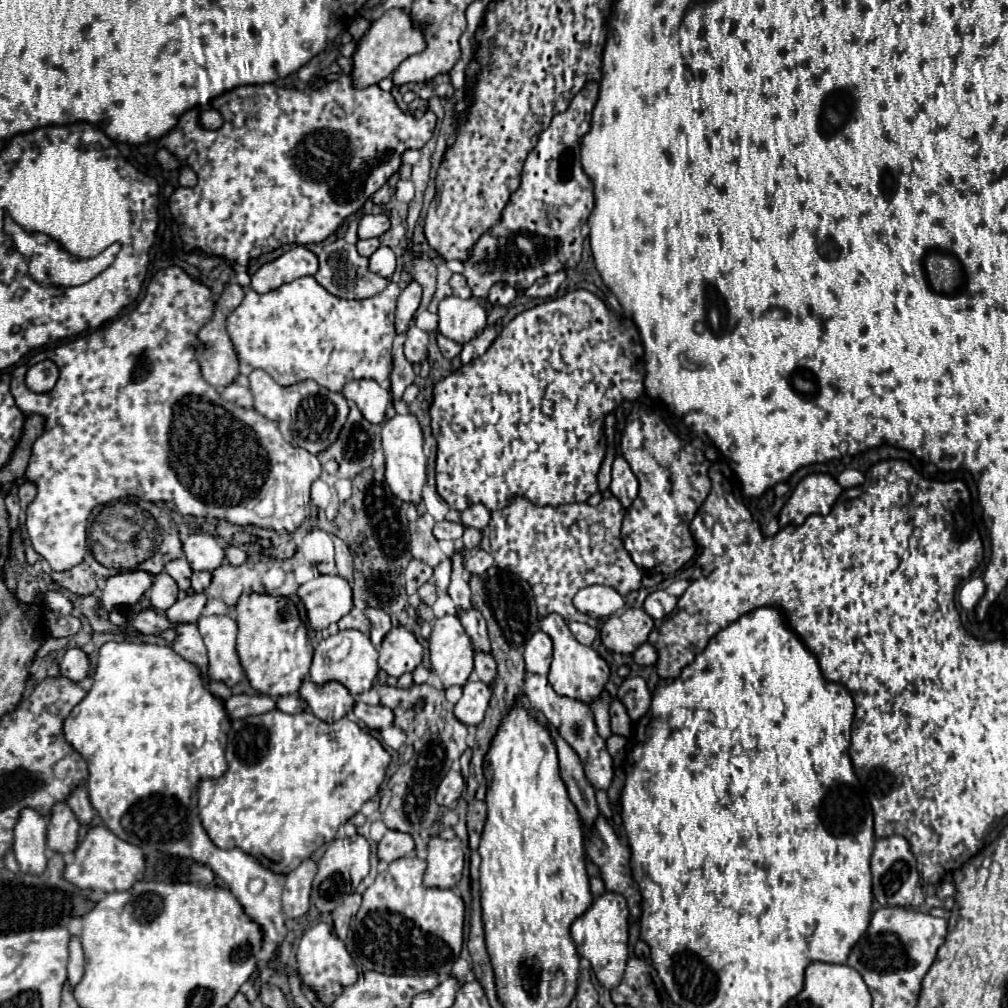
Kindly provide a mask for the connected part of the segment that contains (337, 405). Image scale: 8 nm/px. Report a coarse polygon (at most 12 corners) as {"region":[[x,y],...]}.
{"region":[[249,375],[255,411],[313,455],[347,421],[347,399],[315,381]]}

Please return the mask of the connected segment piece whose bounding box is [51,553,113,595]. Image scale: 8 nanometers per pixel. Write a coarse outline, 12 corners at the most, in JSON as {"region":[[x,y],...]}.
{"region":[[89,553],[67,571],[51,571],[57,585],[75,595],[91,595],[97,579],[113,571]]}

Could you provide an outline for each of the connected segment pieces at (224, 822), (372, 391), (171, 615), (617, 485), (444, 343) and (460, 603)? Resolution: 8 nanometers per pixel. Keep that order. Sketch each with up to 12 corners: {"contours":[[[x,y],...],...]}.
{"contours":[[[349,717],[233,721],[198,810],[217,847],[297,869],[391,763]],[[373,379],[349,381],[341,393],[363,417],[381,423],[389,391]],[[185,595],[165,611],[177,623],[197,623],[207,597]],[[621,455],[613,461],[609,491],[629,507],[637,497],[631,467]],[[437,335],[439,349],[445,359],[461,353],[461,345]],[[453,555],[449,595],[459,609],[471,609],[463,557]]]}

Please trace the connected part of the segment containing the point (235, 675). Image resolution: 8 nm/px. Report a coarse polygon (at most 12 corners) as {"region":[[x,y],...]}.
{"region":[[229,615],[199,619],[209,675],[235,687],[243,667]]}

